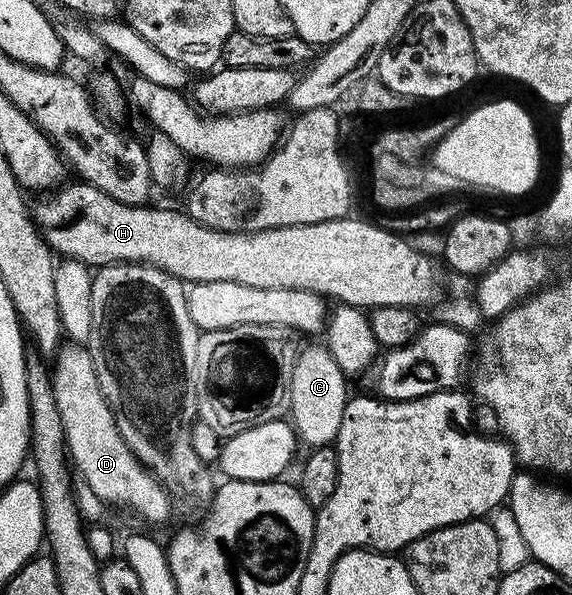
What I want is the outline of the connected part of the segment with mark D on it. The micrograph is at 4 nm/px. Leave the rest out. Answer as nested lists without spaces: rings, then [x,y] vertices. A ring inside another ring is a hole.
[[[63,345],[60,346],[55,361],[56,363],[53,363],[53,393],[57,397],[57,409],[61,412],[61,423],[65,425],[67,454],[78,478],[80,475],[87,482],[88,489],[97,498],[104,499],[107,503],[124,503],[125,506],[132,507],[141,518],[148,519],[151,523],[165,522],[171,515],[173,500],[163,484],[140,463],[139,458],[129,449],[129,445],[125,445],[117,429],[115,415],[101,393],[101,385],[97,385],[97,373],[91,360],[91,351],[83,345]]]

